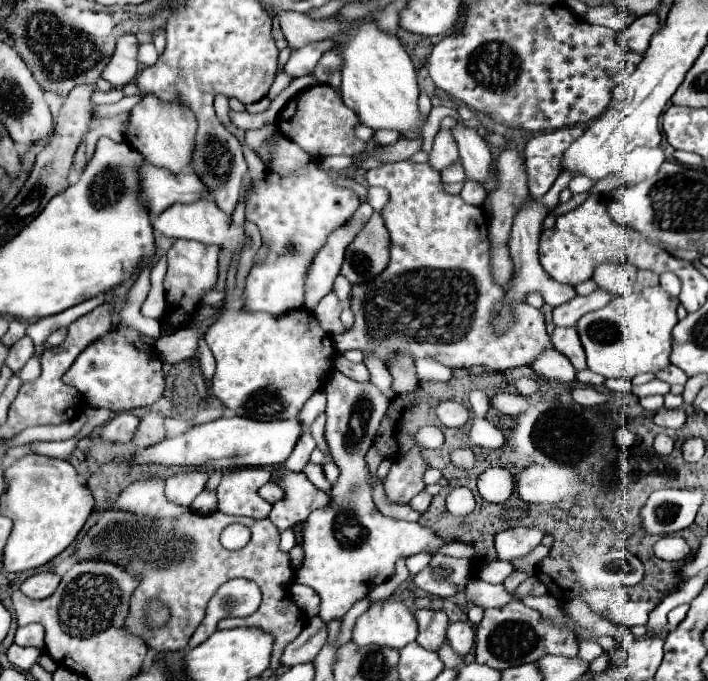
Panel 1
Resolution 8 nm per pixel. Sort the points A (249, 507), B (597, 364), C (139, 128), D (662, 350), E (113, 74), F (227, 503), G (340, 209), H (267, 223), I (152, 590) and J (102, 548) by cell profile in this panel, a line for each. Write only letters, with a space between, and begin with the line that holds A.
A F
B D
C
E
G H
I J

